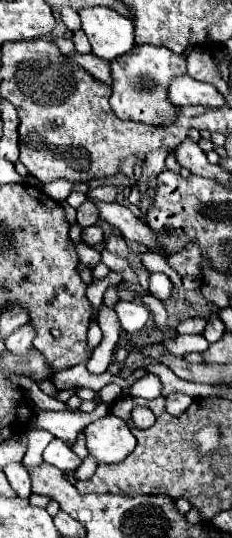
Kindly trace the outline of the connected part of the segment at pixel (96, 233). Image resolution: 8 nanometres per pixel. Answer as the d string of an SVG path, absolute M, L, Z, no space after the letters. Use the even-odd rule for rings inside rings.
M95 224L95 226L89 226L89 228L83 228L81 240L83 240L87 246L101 244L101 242L103 242L103 230L101 230L97 224Z

